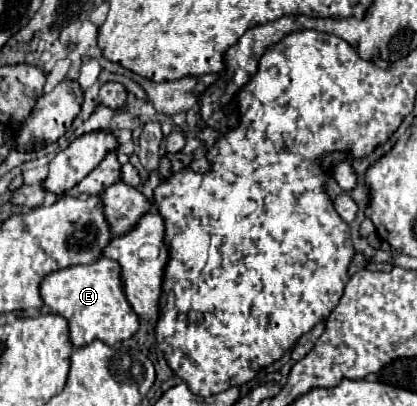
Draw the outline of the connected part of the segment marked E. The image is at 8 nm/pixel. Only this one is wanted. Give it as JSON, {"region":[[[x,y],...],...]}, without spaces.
{"region":[[[101,258],[87,266],[77,264],[77,266],[69,266],[69,268],[51,272],[41,284],[41,298],[43,298],[41,314],[61,314],[67,318],[69,328],[71,328],[71,342],[75,348],[87,346],[95,338],[113,346],[115,342],[129,340],[139,330],[139,316],[131,310],[127,296],[123,294],[123,280],[119,278],[119,264],[111,262],[111,258]]]}

